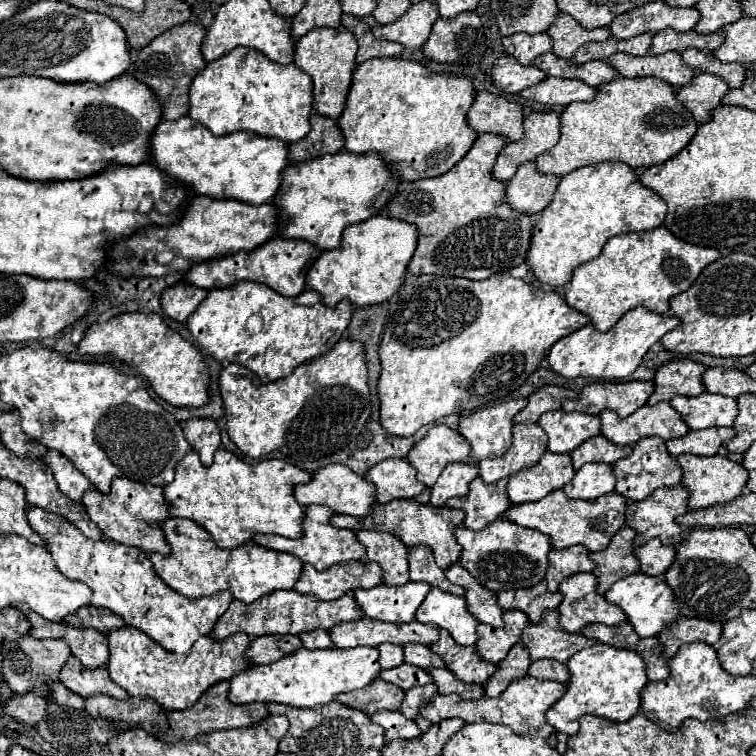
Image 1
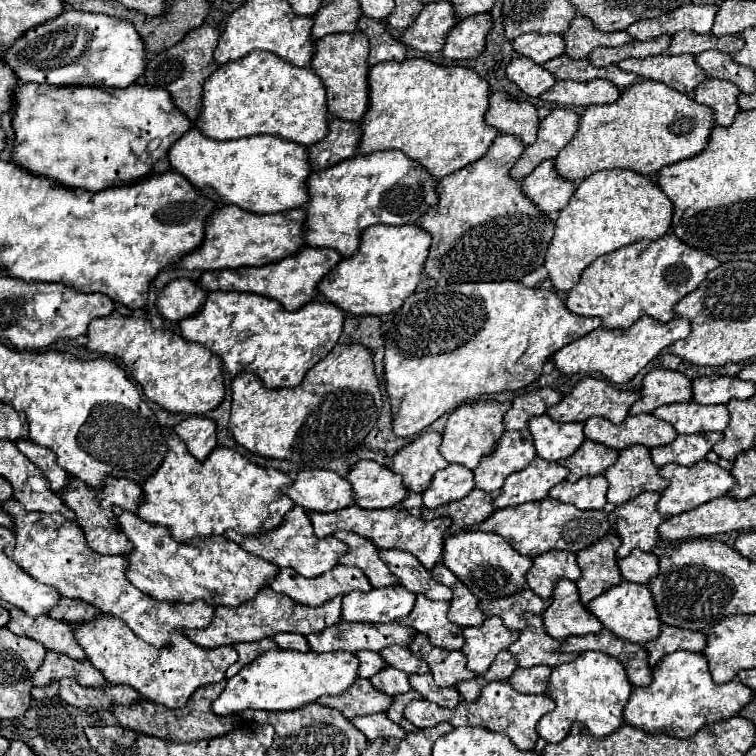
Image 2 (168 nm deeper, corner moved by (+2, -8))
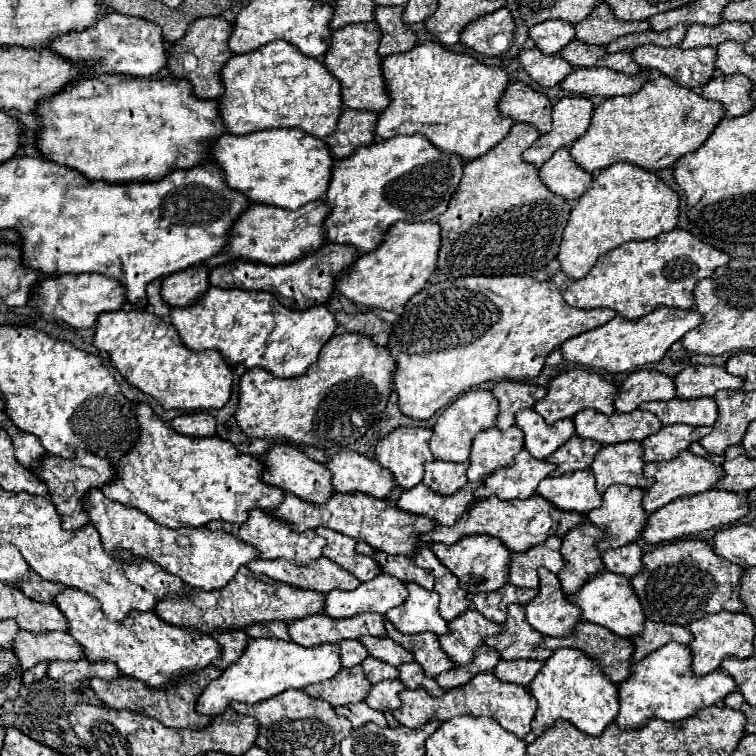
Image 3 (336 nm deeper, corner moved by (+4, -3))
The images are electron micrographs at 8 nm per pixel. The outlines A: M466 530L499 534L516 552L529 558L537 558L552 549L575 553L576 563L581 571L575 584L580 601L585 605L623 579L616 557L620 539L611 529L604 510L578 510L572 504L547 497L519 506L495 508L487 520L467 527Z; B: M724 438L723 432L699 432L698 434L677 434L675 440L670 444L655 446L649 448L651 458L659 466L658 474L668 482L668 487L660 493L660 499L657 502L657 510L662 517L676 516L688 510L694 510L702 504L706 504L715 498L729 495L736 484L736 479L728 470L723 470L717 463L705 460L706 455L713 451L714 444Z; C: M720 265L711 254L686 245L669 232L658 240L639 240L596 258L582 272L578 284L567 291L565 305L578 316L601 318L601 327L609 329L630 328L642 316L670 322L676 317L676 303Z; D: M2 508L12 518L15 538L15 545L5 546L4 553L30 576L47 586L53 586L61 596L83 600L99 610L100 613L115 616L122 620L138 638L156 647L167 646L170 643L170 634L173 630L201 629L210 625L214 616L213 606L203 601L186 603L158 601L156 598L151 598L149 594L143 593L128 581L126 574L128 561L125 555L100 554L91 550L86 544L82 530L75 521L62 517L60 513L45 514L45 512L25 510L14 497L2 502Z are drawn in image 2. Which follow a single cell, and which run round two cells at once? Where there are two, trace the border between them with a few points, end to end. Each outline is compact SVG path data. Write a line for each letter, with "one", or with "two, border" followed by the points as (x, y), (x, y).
A: two, border (612, 530), (602, 535), (593, 544), (587, 545), (575, 553)
B: two, border (704, 459), (688, 466), (671, 462), (659, 467)
C: one
D: one

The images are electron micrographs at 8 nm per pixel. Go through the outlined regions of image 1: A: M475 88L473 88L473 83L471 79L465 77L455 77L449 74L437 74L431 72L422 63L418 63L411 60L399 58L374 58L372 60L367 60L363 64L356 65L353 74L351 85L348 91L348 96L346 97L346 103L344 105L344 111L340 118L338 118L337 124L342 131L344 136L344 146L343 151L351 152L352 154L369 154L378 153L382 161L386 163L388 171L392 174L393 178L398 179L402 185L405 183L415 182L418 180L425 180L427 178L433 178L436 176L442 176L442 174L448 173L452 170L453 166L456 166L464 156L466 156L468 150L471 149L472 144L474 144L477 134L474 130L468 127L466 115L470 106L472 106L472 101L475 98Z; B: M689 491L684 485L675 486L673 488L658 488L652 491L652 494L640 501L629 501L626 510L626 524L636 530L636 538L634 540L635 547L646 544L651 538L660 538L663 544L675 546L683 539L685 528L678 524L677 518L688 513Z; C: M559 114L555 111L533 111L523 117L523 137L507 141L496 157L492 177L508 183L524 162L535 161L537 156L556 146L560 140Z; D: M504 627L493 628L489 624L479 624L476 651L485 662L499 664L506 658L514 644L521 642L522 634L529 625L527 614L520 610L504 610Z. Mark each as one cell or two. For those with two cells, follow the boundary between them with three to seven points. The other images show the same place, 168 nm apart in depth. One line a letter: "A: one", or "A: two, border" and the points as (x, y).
A: one
B: one
C: one
D: one

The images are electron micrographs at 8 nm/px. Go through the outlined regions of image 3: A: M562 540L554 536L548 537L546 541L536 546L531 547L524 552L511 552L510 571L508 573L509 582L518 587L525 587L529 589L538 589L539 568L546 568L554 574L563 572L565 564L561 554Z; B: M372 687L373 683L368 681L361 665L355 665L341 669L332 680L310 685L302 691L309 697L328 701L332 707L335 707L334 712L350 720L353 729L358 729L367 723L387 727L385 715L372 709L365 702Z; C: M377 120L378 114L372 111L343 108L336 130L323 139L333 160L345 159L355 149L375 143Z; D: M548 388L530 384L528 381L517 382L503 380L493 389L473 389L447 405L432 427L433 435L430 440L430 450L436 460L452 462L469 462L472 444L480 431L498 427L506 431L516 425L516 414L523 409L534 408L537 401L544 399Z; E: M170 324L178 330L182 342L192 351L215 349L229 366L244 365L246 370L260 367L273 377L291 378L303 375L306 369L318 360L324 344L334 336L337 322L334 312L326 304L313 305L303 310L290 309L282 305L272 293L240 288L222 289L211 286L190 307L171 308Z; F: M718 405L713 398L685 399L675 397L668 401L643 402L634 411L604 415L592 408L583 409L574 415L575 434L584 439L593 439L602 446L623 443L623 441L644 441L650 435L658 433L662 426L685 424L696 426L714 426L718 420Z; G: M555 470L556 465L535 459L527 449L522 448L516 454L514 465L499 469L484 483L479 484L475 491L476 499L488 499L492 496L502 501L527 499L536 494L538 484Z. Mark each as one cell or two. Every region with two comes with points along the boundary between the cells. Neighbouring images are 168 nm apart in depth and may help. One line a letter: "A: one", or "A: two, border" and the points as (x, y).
A: one
B: two, border (364, 701), (349, 703), (335, 707)
C: one
D: two, border (491, 391), (498, 402), (496, 426)
E: one
F: two, border (639, 408), (651, 412), (663, 425)
G: one

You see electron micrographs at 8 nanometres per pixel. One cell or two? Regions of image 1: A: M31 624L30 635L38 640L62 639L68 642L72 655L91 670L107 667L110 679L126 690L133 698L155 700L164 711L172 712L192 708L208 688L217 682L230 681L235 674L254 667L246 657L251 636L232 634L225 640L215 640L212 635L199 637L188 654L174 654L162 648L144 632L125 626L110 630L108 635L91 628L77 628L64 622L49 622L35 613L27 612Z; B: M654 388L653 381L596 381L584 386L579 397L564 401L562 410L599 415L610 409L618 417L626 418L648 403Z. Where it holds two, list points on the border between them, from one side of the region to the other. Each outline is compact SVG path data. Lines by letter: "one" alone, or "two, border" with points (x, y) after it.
A: two, border (107, 635), (109, 656), (106, 665)
B: one

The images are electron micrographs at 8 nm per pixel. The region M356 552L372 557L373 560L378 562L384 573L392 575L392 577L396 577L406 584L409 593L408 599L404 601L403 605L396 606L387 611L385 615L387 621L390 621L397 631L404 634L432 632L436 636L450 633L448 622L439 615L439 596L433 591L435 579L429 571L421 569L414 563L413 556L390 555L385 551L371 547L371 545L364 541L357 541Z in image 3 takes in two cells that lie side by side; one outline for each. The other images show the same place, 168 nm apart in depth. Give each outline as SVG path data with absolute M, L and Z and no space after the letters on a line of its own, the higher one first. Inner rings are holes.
M357 541L356 552L362 555L372 557L378 562L382 571L400 581L406 583L417 583L424 589L432 591L434 589L435 579L429 571L421 569L414 563L413 556L390 555L385 551L380 551L364 541Z
M406 583L408 599L386 612L386 619L404 634L432 632L436 636L450 633L448 622L439 615L439 596L417 583Z

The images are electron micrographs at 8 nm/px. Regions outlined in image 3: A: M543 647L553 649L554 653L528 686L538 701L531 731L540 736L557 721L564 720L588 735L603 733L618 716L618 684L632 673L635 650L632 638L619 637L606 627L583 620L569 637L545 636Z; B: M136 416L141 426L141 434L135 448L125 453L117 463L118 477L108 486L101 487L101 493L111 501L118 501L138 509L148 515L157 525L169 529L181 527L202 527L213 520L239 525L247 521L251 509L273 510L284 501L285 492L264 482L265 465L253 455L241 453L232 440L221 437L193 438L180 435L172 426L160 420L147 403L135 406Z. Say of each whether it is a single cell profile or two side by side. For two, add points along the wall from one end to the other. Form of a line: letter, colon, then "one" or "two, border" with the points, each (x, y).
A: two, border (554, 650), (568, 646), (579, 648), (600, 666), (603, 673), (610, 680), (617, 684)
B: one

